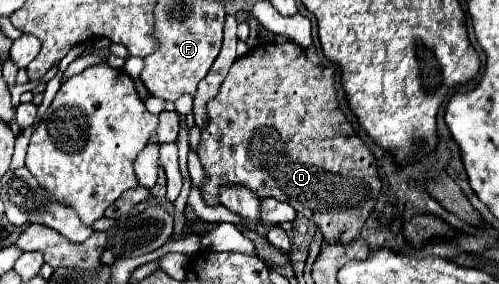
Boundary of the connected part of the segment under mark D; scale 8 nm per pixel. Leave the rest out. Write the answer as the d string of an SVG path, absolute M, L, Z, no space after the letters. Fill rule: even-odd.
M295 42L261 44L231 66L217 98L207 104L207 114L209 124L201 130L199 160L209 174L209 182L205 182L203 188L203 200L209 206L219 204L217 190L221 182L245 182L259 198L271 196L291 204L299 214L321 228L327 244L351 242L359 236L369 218L369 208L373 212L377 202L381 180L375 156L339 110L333 66L315 66Z

